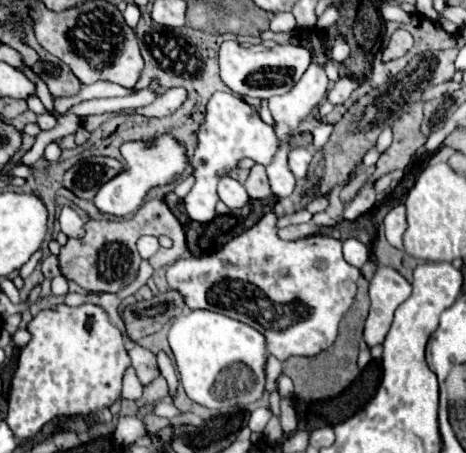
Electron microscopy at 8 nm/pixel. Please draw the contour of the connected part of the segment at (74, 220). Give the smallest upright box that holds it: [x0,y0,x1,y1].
[58,205,84,237]

